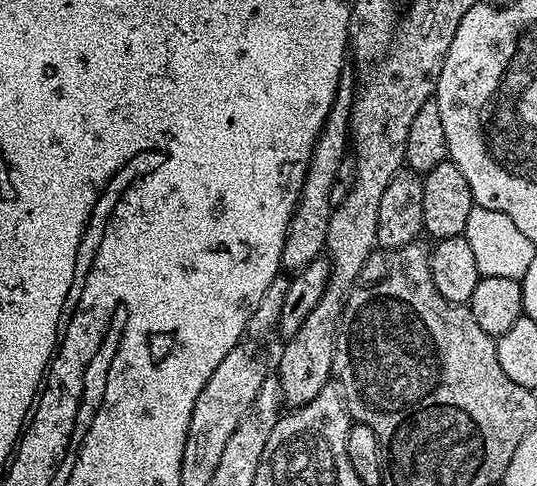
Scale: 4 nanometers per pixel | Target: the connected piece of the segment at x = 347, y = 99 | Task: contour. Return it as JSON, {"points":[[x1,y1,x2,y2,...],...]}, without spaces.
{"points":[[343,70,340,74,332,108,328,110,328,118,324,118,322,132,318,136,310,155,310,165,304,178,302,194,298,198,298,205,294,207,294,213,284,238,282,268,287,273,299,272,301,268,308,266,313,260,317,260,323,255,326,247,326,231,328,230,328,222,332,211,329,202,329,191,332,190,335,180,338,179,338,168,341,167,348,154,350,112,354,109,355,95,355,73,350,70]]}

